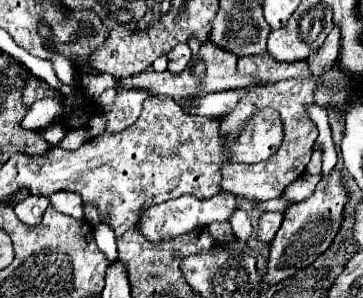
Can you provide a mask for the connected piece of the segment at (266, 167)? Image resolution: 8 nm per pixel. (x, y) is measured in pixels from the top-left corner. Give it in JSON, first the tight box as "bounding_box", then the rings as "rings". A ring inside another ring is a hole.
{"bounding_box":[221,26,341,200],"rings":[[[335,26],[327,40],[323,42],[323,46],[311,56],[307,58],[313,76],[309,80],[281,80],[269,86],[257,86],[251,88],[249,94],[237,104],[237,108],[233,112],[229,112],[223,120],[221,120],[221,132],[227,134],[237,134],[245,128],[245,124],[263,108],[273,108],[279,112],[281,122],[283,122],[283,144],[277,150],[277,154],[273,154],[269,160],[259,162],[259,164],[241,164],[241,162],[225,162],[225,166],[221,168],[221,188],[225,192],[237,194],[237,196],[245,196],[249,200],[269,200],[269,198],[279,198],[285,190],[285,186],[289,186],[293,180],[297,180],[299,176],[305,174],[305,168],[311,160],[311,152],[313,152],[313,144],[317,140],[317,126],[309,120],[309,116],[305,114],[305,104],[313,102],[313,88],[317,84],[317,76],[321,74],[321,68],[329,68],[331,64],[335,64],[337,56],[339,56],[339,48],[341,48],[341,28]]]}

